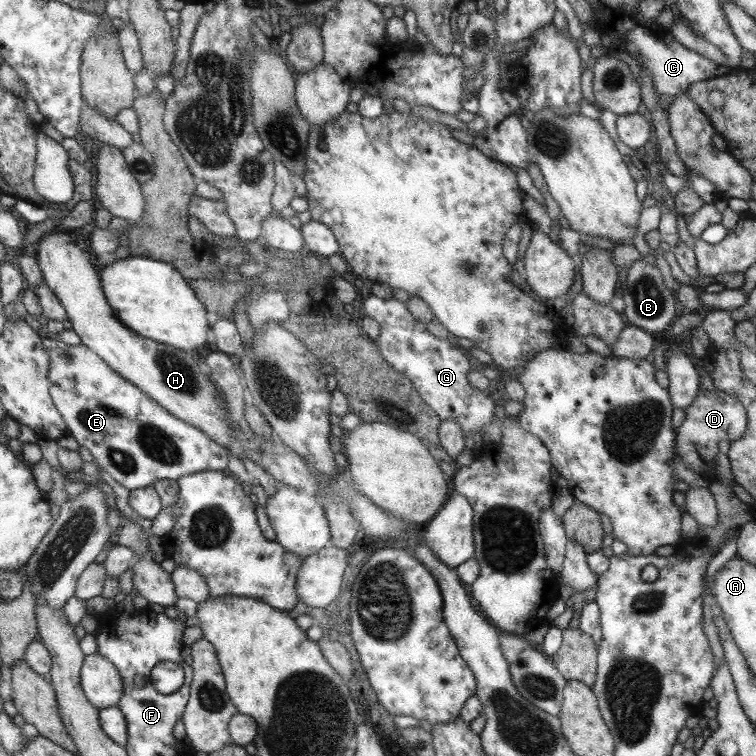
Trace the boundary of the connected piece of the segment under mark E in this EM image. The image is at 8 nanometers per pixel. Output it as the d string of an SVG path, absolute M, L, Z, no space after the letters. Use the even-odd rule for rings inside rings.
M56 337L43 338L43 344L51 355L51 394L55 406L63 414L68 432L74 436L79 446L90 450L95 464L107 472L118 484L130 492L153 486L160 479L180 479L208 470L228 469L227 450L204 434L198 427L160 406L155 399L140 390L134 383L128 382L108 366L93 350L84 343L67 345Z

